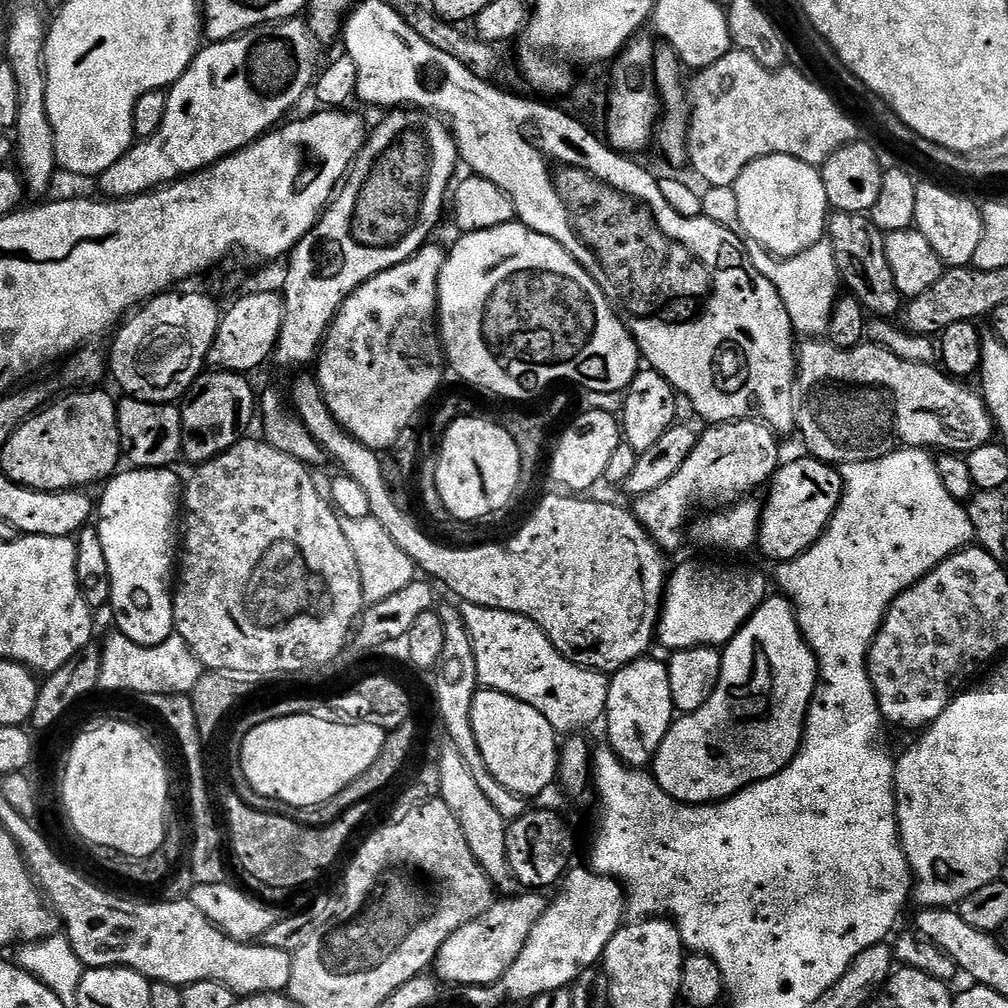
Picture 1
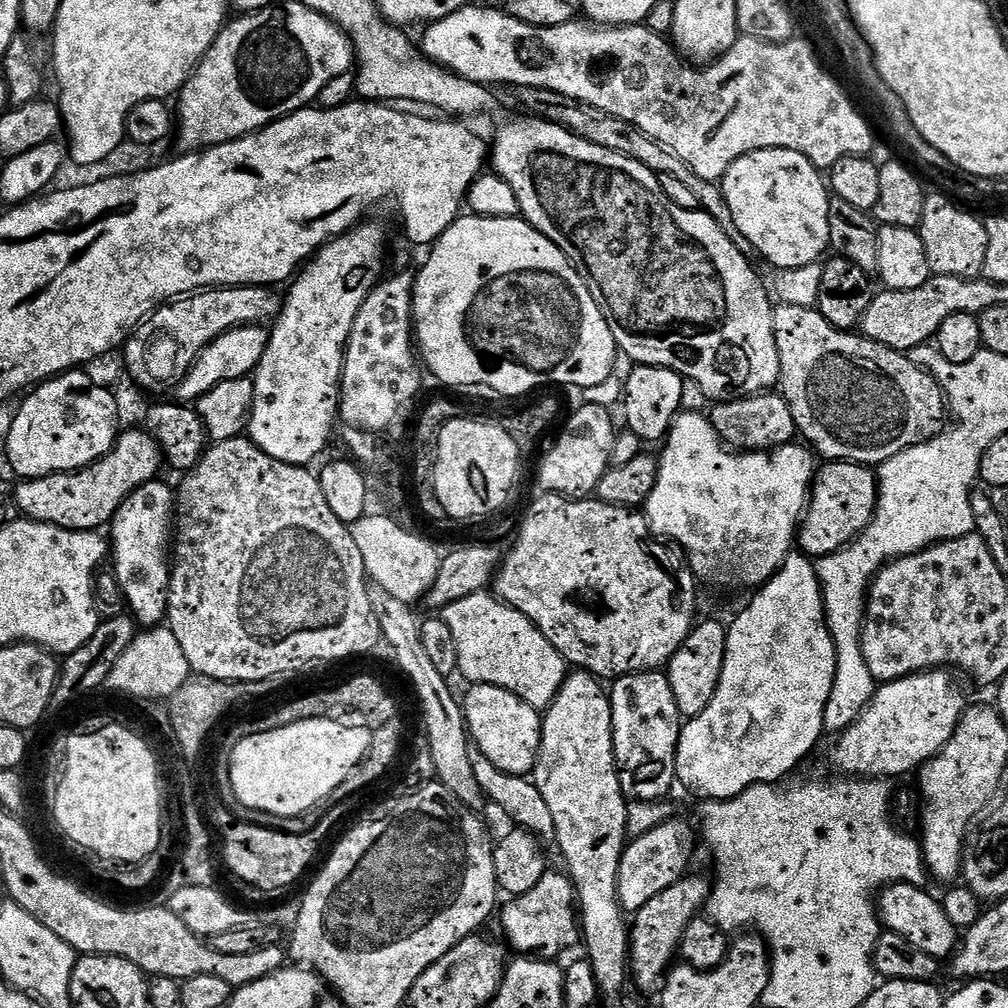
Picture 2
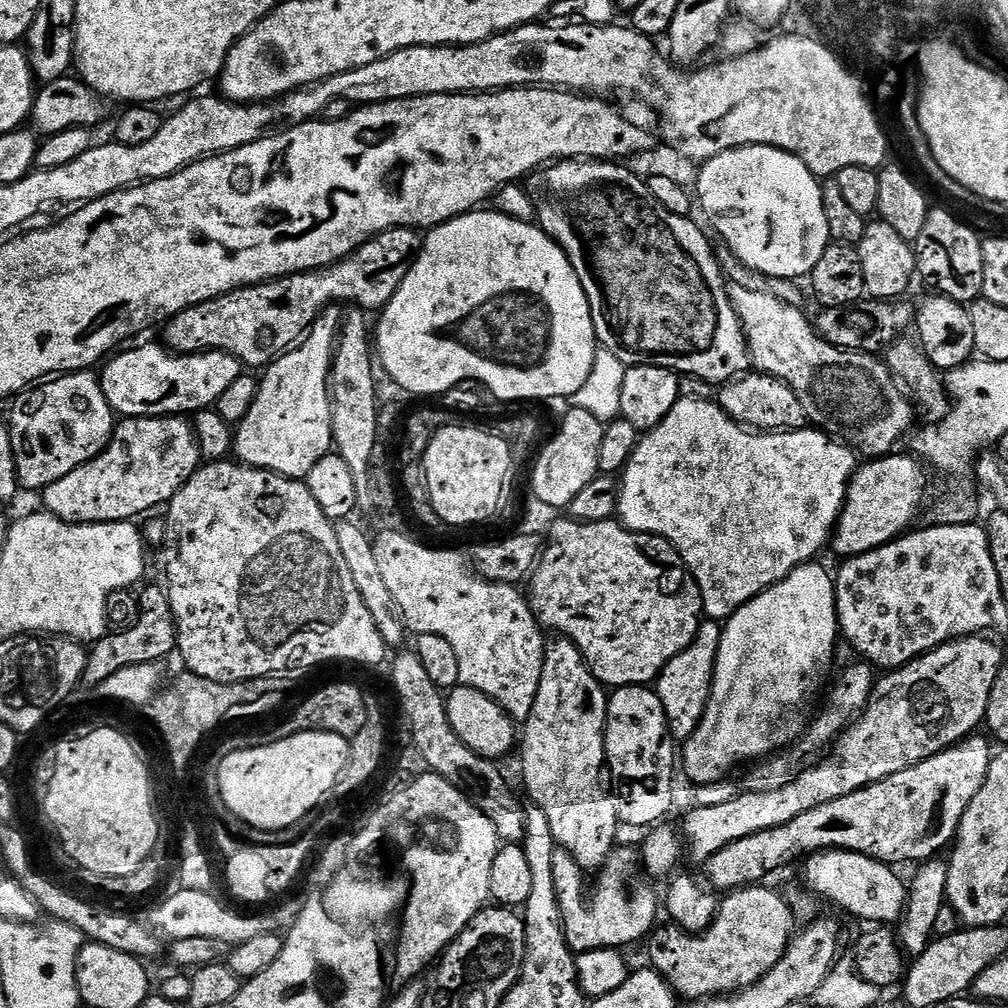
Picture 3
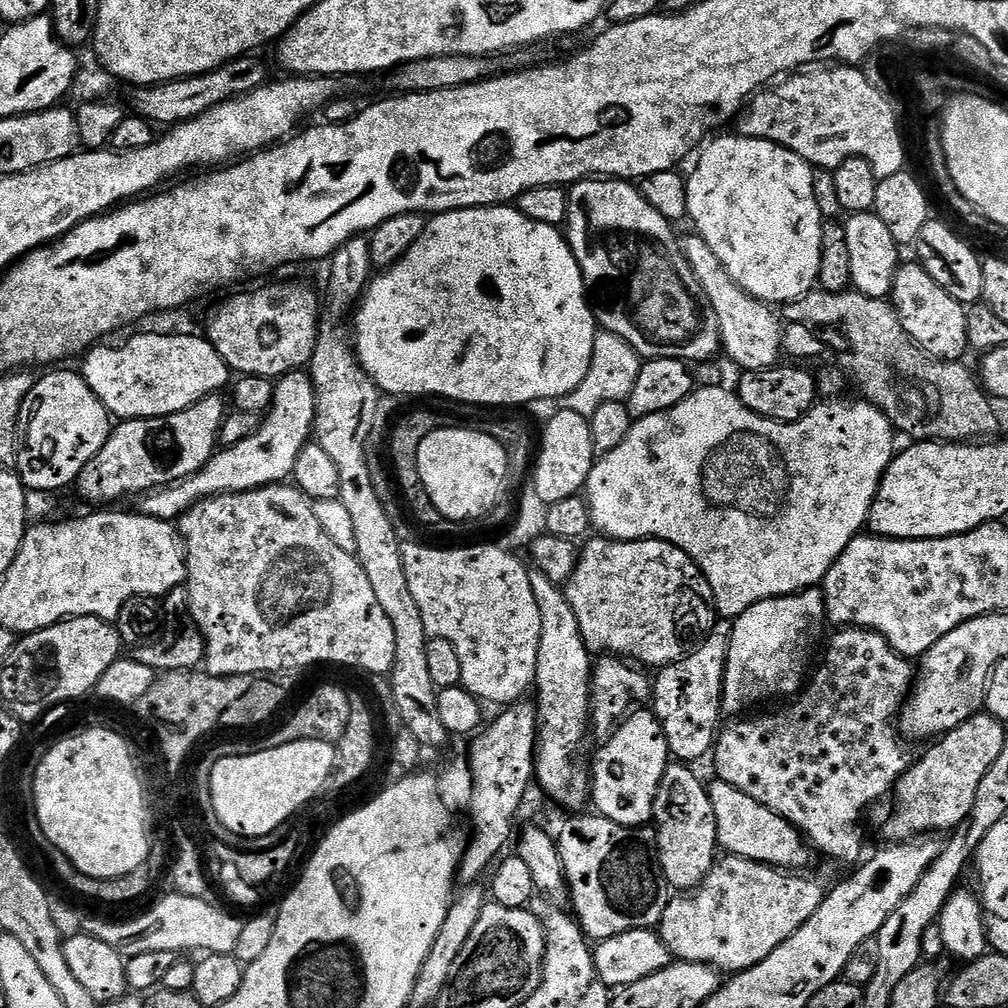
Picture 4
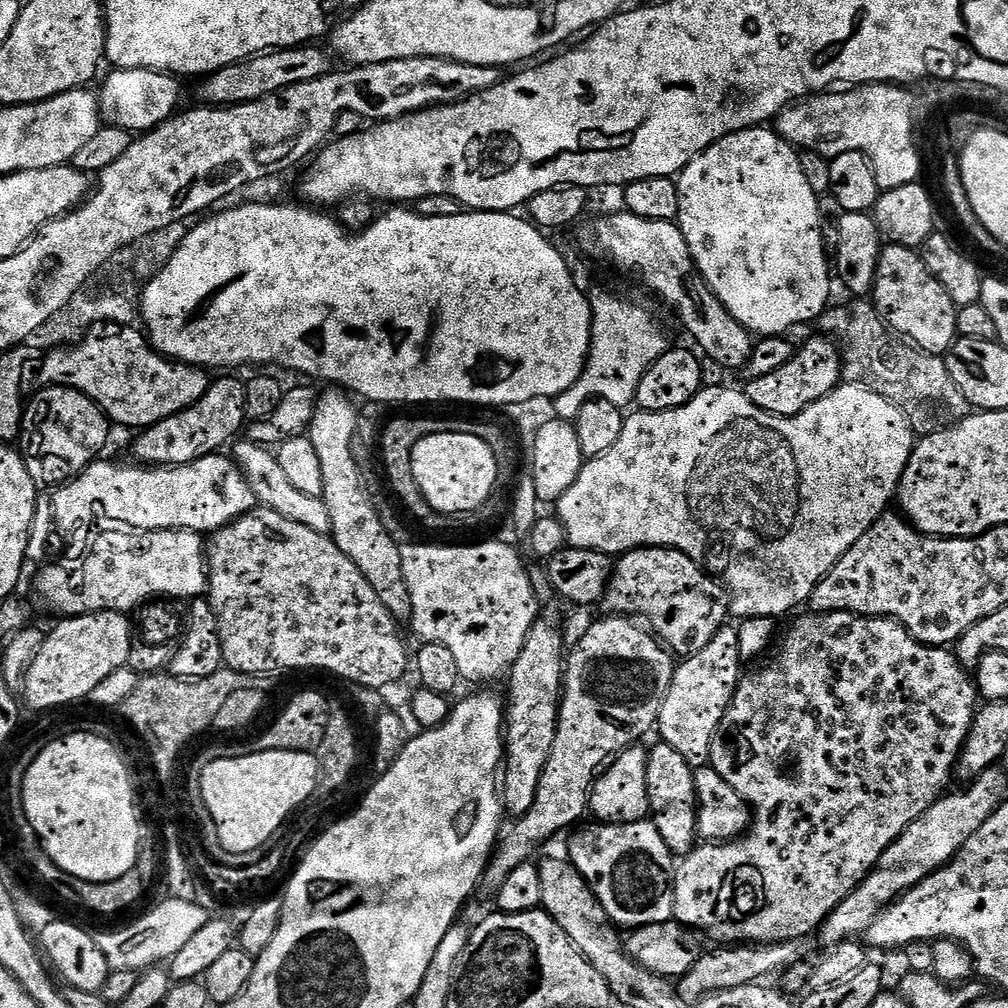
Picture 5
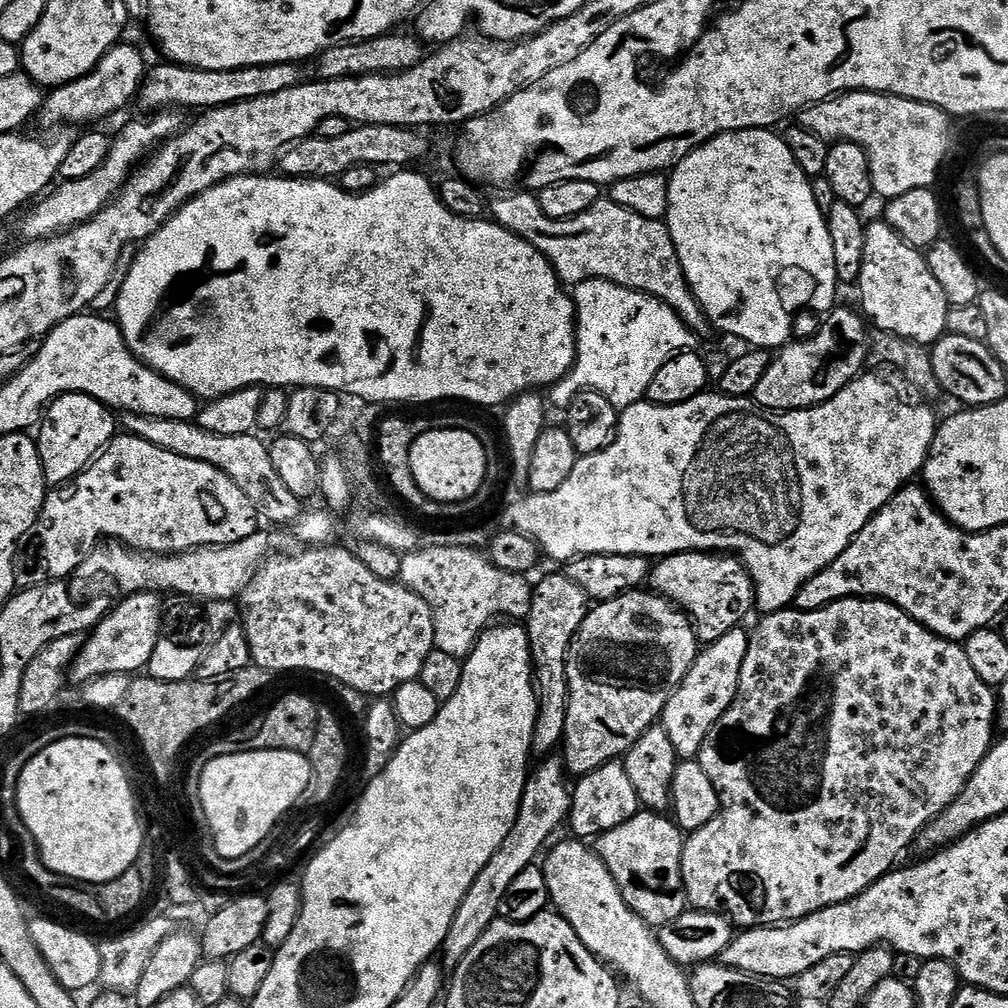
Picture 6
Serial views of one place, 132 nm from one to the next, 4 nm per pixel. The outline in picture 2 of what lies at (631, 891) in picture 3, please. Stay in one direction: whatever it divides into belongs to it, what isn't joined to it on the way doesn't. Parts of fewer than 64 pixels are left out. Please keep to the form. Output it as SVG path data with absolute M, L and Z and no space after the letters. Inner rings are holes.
M545 871L544 876L526 894L509 899L508 905L499 913L500 924L504 927L503 939L509 949L516 954L540 954L556 958L563 948L571 944L579 945L582 933L578 923L578 905L571 879L563 871ZM561 872L561 873L560 873ZM508 939L508 940L507 940ZM512 947L512 948L511 948ZM544 951L544 952L540 952Z

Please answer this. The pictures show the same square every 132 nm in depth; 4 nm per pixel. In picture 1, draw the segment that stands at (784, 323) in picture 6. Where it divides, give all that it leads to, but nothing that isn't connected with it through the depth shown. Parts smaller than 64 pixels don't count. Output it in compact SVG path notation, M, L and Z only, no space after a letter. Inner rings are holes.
M767 156L750 162L750 166L746 166L742 174L738 174L734 185L738 198L739 231L749 241L752 239L754 243L761 244L765 253L777 258L796 256L802 250L825 239L830 209L826 198L826 186L820 174L819 167L802 162L793 156Z

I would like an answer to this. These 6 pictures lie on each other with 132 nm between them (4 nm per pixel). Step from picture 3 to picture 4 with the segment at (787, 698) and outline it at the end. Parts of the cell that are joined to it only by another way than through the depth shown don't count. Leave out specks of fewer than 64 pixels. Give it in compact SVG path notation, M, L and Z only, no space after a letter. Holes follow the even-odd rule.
M819 587L805 588L795 596L763 600L735 617L724 675L723 711L736 718L767 696L780 691L799 693L804 671L812 660L812 643L819 638L820 624L825 620L824 594Z

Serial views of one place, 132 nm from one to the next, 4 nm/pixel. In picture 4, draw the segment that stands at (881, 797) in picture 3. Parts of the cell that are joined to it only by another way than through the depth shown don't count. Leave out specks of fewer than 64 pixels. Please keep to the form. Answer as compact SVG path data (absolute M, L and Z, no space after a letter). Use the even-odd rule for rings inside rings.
M977 714L969 718L965 724L958 726L931 745L932 748L924 757L917 759L905 776L900 777L894 789L896 805L892 808L892 817L884 824L885 841L911 842L925 834L951 833L970 814L970 806L974 806L974 798L978 795L978 782L986 778L986 770L994 766L998 754L1002 754L1002 746L1006 742L1005 725L987 714Z

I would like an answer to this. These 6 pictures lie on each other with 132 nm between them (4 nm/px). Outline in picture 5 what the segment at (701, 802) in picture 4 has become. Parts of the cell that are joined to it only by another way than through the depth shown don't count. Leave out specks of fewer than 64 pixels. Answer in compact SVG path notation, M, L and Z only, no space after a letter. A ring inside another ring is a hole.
M663 742L651 745L648 753L648 811L652 824L662 834L662 842L672 851L673 857L683 858L697 847L698 818L696 817L696 774L692 765L686 762L674 746Z

